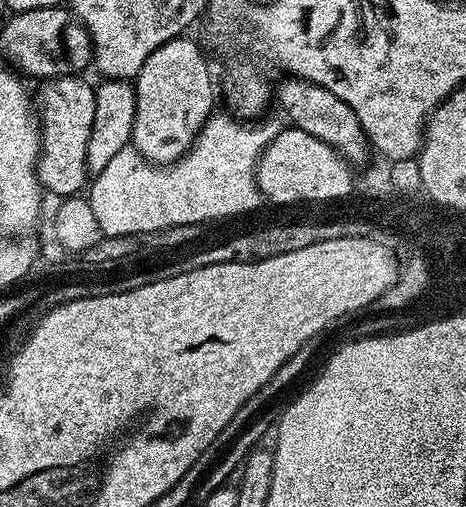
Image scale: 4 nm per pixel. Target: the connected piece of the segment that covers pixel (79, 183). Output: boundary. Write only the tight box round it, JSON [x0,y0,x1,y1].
[37,77,96,199]

